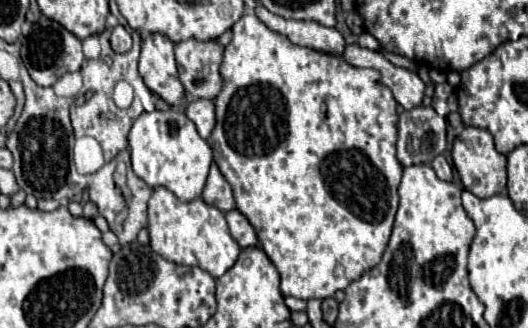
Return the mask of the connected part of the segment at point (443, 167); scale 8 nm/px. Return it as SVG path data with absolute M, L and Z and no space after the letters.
M439 154L437 158L433 158L431 168L435 170L435 174L437 174L441 180L451 182L451 178L453 178L453 168L451 168L451 164L445 160L445 156L443 156L443 154Z

